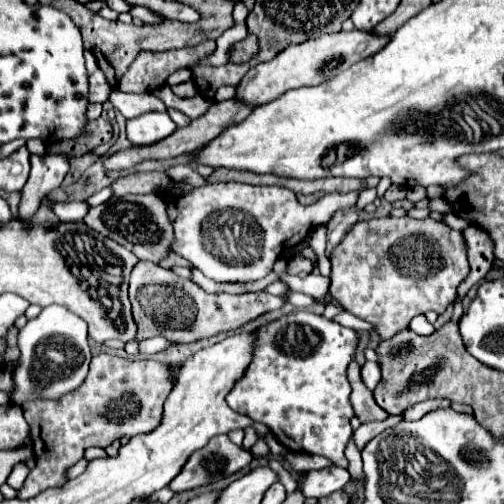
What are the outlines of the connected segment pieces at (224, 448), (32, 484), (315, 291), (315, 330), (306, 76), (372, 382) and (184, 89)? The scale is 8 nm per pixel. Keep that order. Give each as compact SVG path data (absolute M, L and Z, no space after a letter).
M228 436L212 438L204 448L190 454L188 462L182 466L180 474L172 478L168 488L174 494L218 482L232 476L240 468L252 462L252 454L228 440Z
M98 354L92 358L86 380L58 400L24 402L26 422L30 424L32 448L36 454L36 468L28 474L24 486L18 490L18 498L32 498L46 488L62 486L66 482L64 472L78 462L86 448L106 448L122 436L134 436L150 432L158 426L162 416L162 404L172 390L168 378L168 366L150 358L124 358L114 354Z
M280 258L276 260L276 266L274 266L274 272L280 276L280 280L284 280L288 284L290 290L294 292L302 292L318 302L324 302L326 298L326 292L328 292L328 286L330 286L330 280L324 278L324 276L316 276L316 274L308 274L306 278L300 278L300 276L288 276L286 272L286 258Z
M294 310L272 322L266 322L256 328L256 346L252 350L252 362L248 364L248 370L242 374L242 378L228 392L226 404L232 410L252 418L254 422L266 424L270 432L290 452L320 454L332 460L336 466L348 468L344 450L348 438L352 436L350 418L354 416L354 412L348 402L350 384L346 380L346 366L354 358L356 342L358 338L354 330L306 310Z
M352 30L352 32L326 34L296 46L292 44L286 50L282 50L274 60L250 68L242 78L242 82L236 86L236 100L244 102L246 106L260 106L282 96L288 90L302 88L302 86L318 86L320 82L332 80L336 74L348 70L352 64L376 54L386 46L388 40L390 40L388 36L376 36L372 32Z
M364 362L360 374L362 374L362 382L366 384L368 390L374 390L376 384L380 382L380 368L376 362Z
M190 80L190 82L184 82L184 84L172 86L172 92L174 92L176 96L186 98L186 96L196 96L196 94L198 94L198 88L196 88L196 84Z

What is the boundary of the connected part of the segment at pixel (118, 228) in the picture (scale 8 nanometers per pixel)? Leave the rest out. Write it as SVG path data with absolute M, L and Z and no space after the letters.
M156 192L144 196L136 196L136 194L128 194L120 198L112 196L108 202L94 206L84 218L84 222L92 230L120 242L124 248L134 252L140 260L150 260L154 264L160 264L160 260L164 260L172 252L172 220L168 218L166 202Z

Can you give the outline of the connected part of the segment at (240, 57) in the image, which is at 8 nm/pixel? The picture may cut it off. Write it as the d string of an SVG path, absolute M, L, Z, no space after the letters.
M248 34L244 40L236 42L234 44L234 50L232 50L232 62L236 64L242 64L242 62L248 62L250 58L254 58L260 50L260 40L256 40L254 34Z

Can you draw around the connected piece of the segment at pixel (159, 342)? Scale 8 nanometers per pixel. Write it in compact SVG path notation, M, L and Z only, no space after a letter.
M157 336L154 338L142 340L139 342L139 350L141 353L154 354L163 351L174 344L163 336Z

